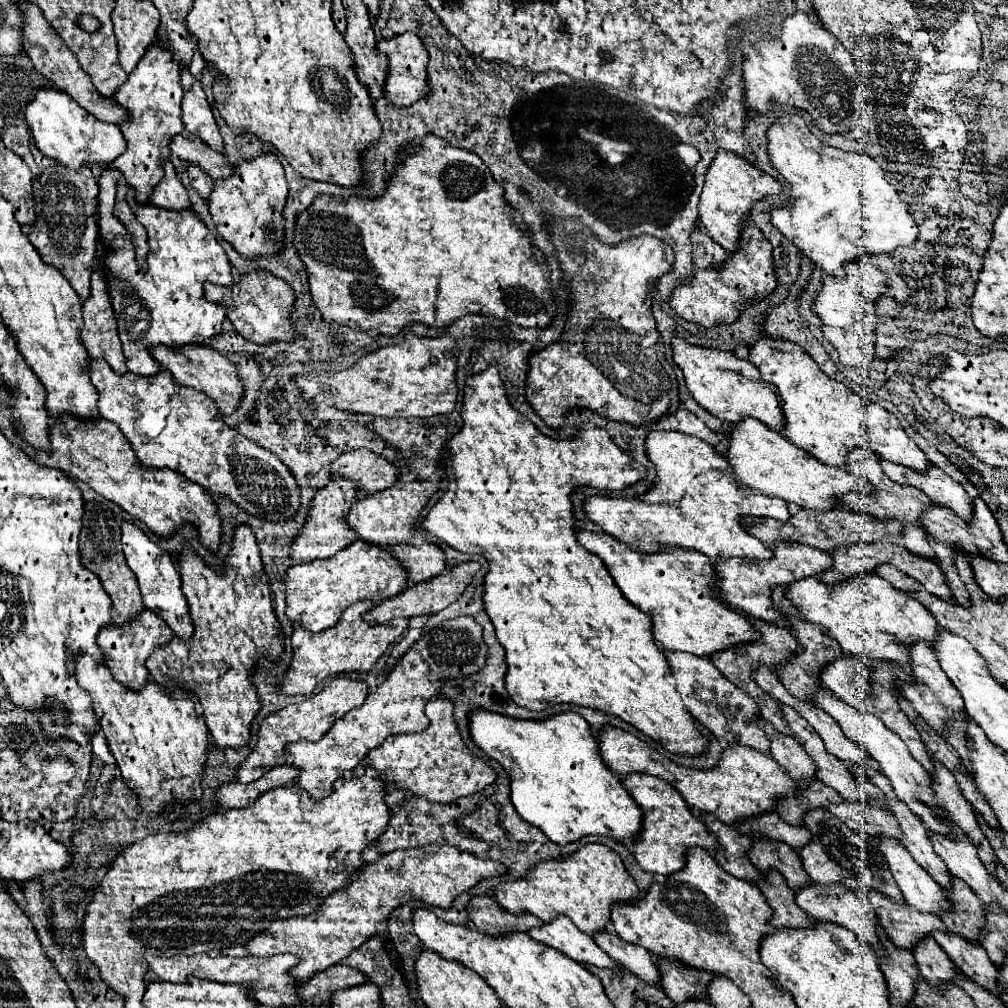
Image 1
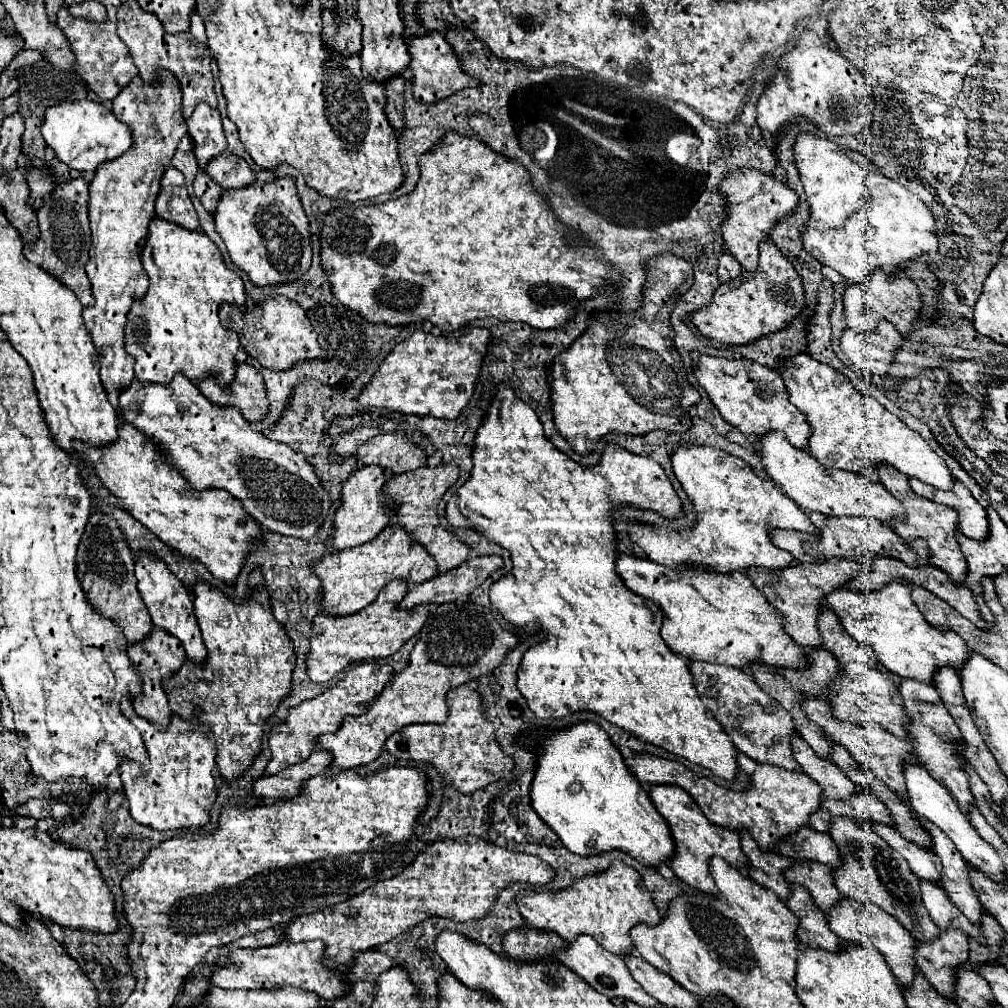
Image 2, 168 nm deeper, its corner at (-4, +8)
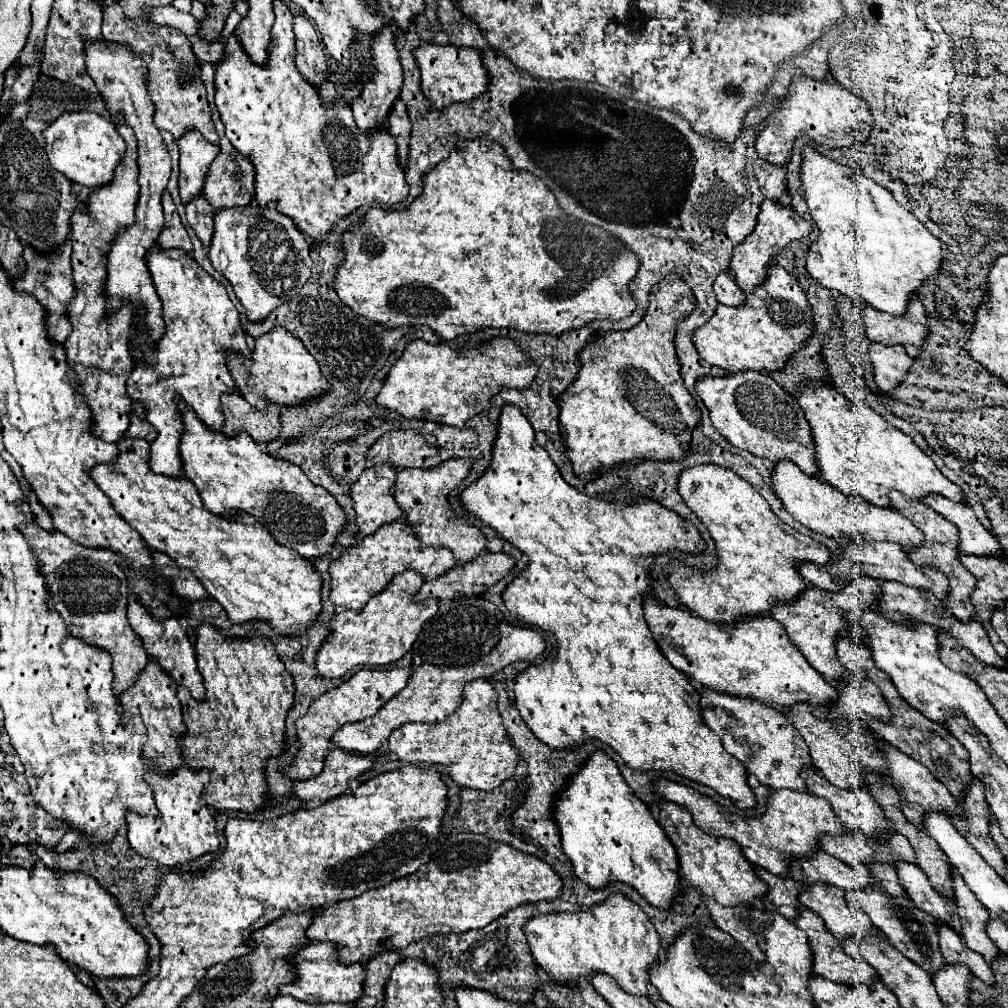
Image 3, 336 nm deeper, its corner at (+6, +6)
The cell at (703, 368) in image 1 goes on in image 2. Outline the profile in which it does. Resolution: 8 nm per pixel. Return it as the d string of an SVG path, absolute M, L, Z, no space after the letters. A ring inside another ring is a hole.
M692 354L692 360L696 362L696 366L692 368L698 384L706 390L708 398L718 408L722 418L732 426L740 428L742 434L762 436L768 430L780 430L786 434L792 446L796 448L808 446L810 426L802 416L802 412L794 404L790 404L786 386L778 370L772 370L768 366L762 366L746 358L730 360L730 358L714 358L706 354Z

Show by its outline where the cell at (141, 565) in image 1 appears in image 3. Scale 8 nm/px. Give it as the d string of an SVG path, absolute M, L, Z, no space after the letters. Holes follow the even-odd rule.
M130 596L128 600L128 622L132 624L132 630L136 632L136 636L140 636L142 644L144 644L144 652L148 652L148 658L154 658L162 670L166 670L176 684L182 684L184 688L190 690L190 694L194 696L194 700L202 702L204 700L204 684L202 684L202 676L196 668L196 656L192 650L192 644L186 636L186 632L182 630L178 618L168 618L164 622L152 620L150 612L140 604L140 600L136 596Z

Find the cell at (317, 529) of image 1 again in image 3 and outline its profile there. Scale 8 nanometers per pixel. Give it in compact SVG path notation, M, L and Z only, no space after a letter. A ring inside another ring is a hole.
M380 464L366 468L360 480L352 486L352 502L356 510L356 526L360 530L358 538L370 536L380 526L402 518L402 508L394 500L396 470L392 464Z

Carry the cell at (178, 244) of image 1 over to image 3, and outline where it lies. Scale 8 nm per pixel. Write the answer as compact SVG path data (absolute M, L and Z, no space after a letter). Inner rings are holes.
M156 246L148 254L148 268L162 300L166 334L154 348L146 344L144 334L138 334L142 348L148 348L144 352L150 352L150 356L146 356L148 362L134 366L128 378L128 396L132 402L146 408L146 420L158 430L158 438L150 446L150 468L154 468L156 474L180 478L182 456L178 442L184 426L176 398L192 408L210 430L222 430L224 416L220 396L236 392L236 384L228 370L228 354L250 356L250 350L246 346L244 330L240 328L240 314L230 302L224 286L214 282L194 258L180 250L160 250Z

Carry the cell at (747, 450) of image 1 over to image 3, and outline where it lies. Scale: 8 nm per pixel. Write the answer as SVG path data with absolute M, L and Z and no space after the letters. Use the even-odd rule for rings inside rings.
M780 460L772 472L772 488L776 496L782 500L784 508L790 512L790 516L810 528L812 532L818 532L822 536L834 538L834 540L850 540L854 536L862 536L864 540L876 540L876 542L894 542L900 544L906 552L912 548L922 546L924 534L910 524L906 516L902 516L894 508L878 508L868 504L862 498L852 498L846 494L840 494L830 484L822 482L820 478L808 478L794 462Z

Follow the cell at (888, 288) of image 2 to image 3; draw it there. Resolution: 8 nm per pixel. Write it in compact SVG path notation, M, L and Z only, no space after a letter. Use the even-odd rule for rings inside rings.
M918 298L910 300L906 316L892 316L886 312L878 312L868 304L860 304L860 308L864 314L864 326L870 342L902 344L906 346L912 358L916 358L922 352L930 330L924 306Z

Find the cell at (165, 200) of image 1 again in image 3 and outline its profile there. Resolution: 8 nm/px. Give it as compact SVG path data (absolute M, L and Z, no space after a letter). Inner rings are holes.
M164 192L162 196L162 206L164 206L164 216L166 216L166 224L164 224L164 230L158 238L158 246L168 250L168 248L180 248L184 254L190 254L192 252L192 242L186 234L186 228L182 226L180 222L180 216L176 212L176 206L170 198L168 192Z

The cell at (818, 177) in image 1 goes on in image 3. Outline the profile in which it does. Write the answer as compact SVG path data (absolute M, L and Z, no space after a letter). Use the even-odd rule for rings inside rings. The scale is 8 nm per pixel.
M812 146L804 148L802 184L810 214L820 228L820 236L808 252L808 274L814 280L818 280L824 288L866 302L868 306L880 312L888 312L892 316L906 314L906 306L912 294L922 286L926 278L936 276L940 272L940 264L944 258L944 248L940 240L932 236L928 228L912 212L900 206L886 188L882 188L870 178L852 172L848 166L824 158Z

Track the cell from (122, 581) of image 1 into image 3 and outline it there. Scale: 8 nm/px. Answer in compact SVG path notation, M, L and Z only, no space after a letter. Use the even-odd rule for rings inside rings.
M102 564L102 568L92 568L90 572L58 570L50 590L56 602L56 612L60 612L60 616L64 618L70 636L76 636L78 640L84 640L86 644L92 644L110 654L114 672L114 696L120 698L120 694L126 692L134 684L134 680L138 680L140 672L148 664L142 642L132 632L126 618L128 580L124 570L118 564Z

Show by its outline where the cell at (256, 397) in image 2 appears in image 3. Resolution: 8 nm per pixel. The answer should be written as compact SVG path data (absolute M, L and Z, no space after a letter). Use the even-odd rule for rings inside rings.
M238 392L224 396L224 418L226 424L222 434L228 438L238 432L250 434L254 442L272 442L280 436L280 408L270 404L268 412L256 412Z

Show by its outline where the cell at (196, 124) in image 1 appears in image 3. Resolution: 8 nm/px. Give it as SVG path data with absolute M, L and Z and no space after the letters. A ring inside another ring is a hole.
M188 130L180 140L180 178L178 178L178 190L182 204L188 204L196 196L202 194L204 180L208 176L208 168L212 160L218 156L220 148L212 146L210 142L200 136L196 130Z

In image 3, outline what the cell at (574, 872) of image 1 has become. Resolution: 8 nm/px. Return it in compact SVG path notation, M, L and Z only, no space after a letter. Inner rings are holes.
M612 894L586 912L536 916L526 922L524 934L536 964L552 982L562 986L574 984L580 976L590 978L596 972L604 972L614 978L624 992L646 996L646 986L650 984L648 970L658 964L660 954L660 936L656 928L644 910L624 894Z

